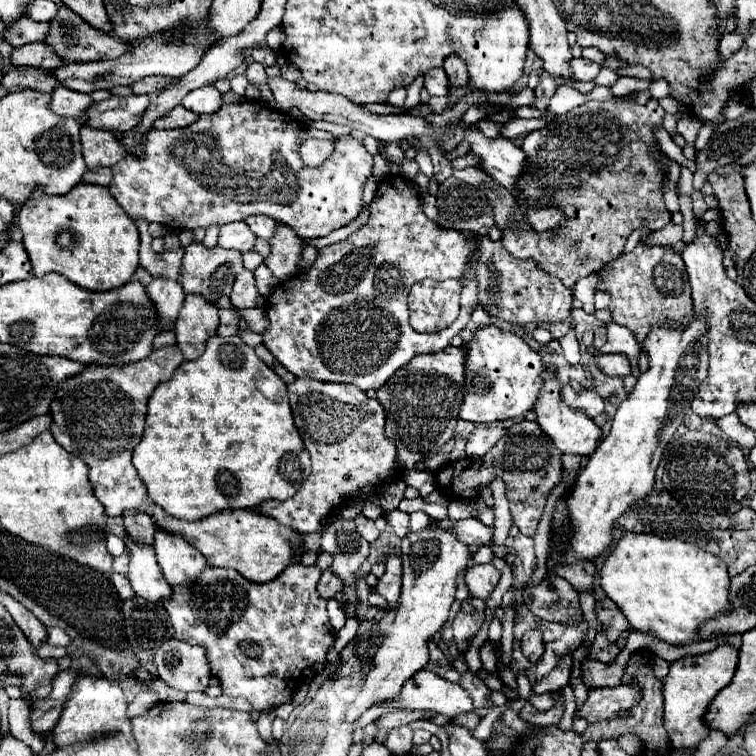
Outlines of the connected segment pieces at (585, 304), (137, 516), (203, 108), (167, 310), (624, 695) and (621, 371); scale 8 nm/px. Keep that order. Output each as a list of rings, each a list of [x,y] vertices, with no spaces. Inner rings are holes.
[[[596,273],[580,279],[576,285],[574,285],[574,297],[582,303],[582,309],[586,313],[594,313],[594,295],[596,295],[596,287],[600,283],[600,277]]]
[[[130,511],[130,515],[122,517],[122,523],[124,523],[130,539],[134,539],[140,545],[154,545],[156,525],[152,523],[152,519],[146,513]]]
[[[214,85],[202,87],[198,91],[190,91],[190,95],[186,95],[186,99],[182,99],[182,107],[186,107],[188,111],[194,111],[194,113],[210,113],[222,105],[220,97],[222,95],[216,91]]]
[[[154,277],[152,283],[146,287],[148,295],[152,295],[158,313],[162,315],[162,331],[164,329],[172,329],[174,319],[178,317],[178,311],[184,303],[184,289],[176,279],[168,279],[168,277]]]
[[[604,687],[592,689],[590,697],[576,708],[575,716],[584,718],[588,723],[598,722],[614,715],[624,709],[634,707],[638,701],[638,687]]]
[[[618,353],[616,355],[598,355],[596,361],[598,361],[598,369],[608,377],[614,377],[614,375],[626,377],[632,373],[630,361],[626,355],[618,355]]]

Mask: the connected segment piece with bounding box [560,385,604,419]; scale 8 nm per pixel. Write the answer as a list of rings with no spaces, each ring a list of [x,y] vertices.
[[[564,385],[562,391],[562,401],[570,407],[570,409],[578,409],[582,413],[586,413],[588,417],[596,417],[604,411],[604,401],[596,391],[584,391],[584,393],[576,393],[570,385]]]

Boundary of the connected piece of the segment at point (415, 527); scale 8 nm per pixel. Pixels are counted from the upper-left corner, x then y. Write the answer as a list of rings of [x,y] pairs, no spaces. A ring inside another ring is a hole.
[[[416,511],[410,515],[410,533],[416,533],[416,531],[422,531],[426,529],[430,517],[424,513],[424,511]]]

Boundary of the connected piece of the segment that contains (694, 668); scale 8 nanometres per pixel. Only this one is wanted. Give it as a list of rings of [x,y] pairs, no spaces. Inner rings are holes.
[[[720,645],[704,655],[690,655],[670,663],[670,673],[664,679],[664,727],[678,751],[698,749],[698,745],[710,735],[706,727],[706,711],[712,699],[724,689],[736,671],[738,651],[730,645]]]

